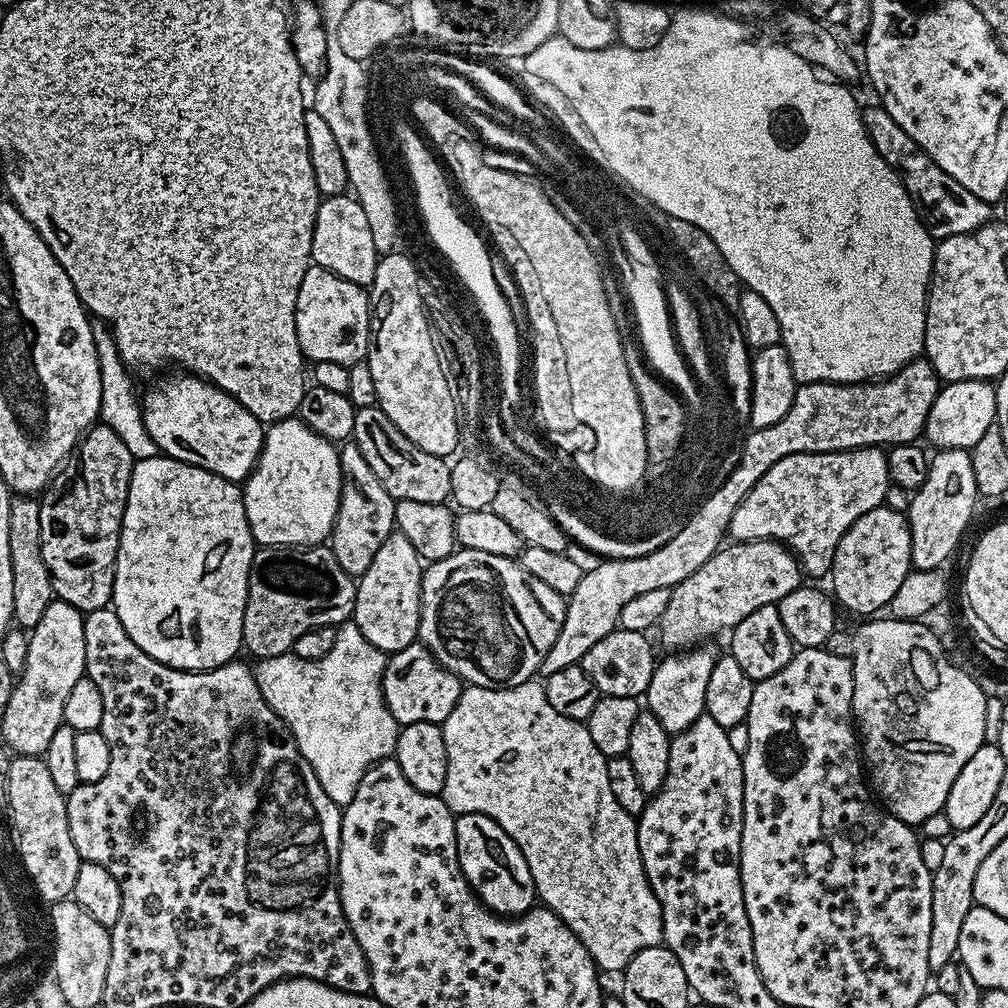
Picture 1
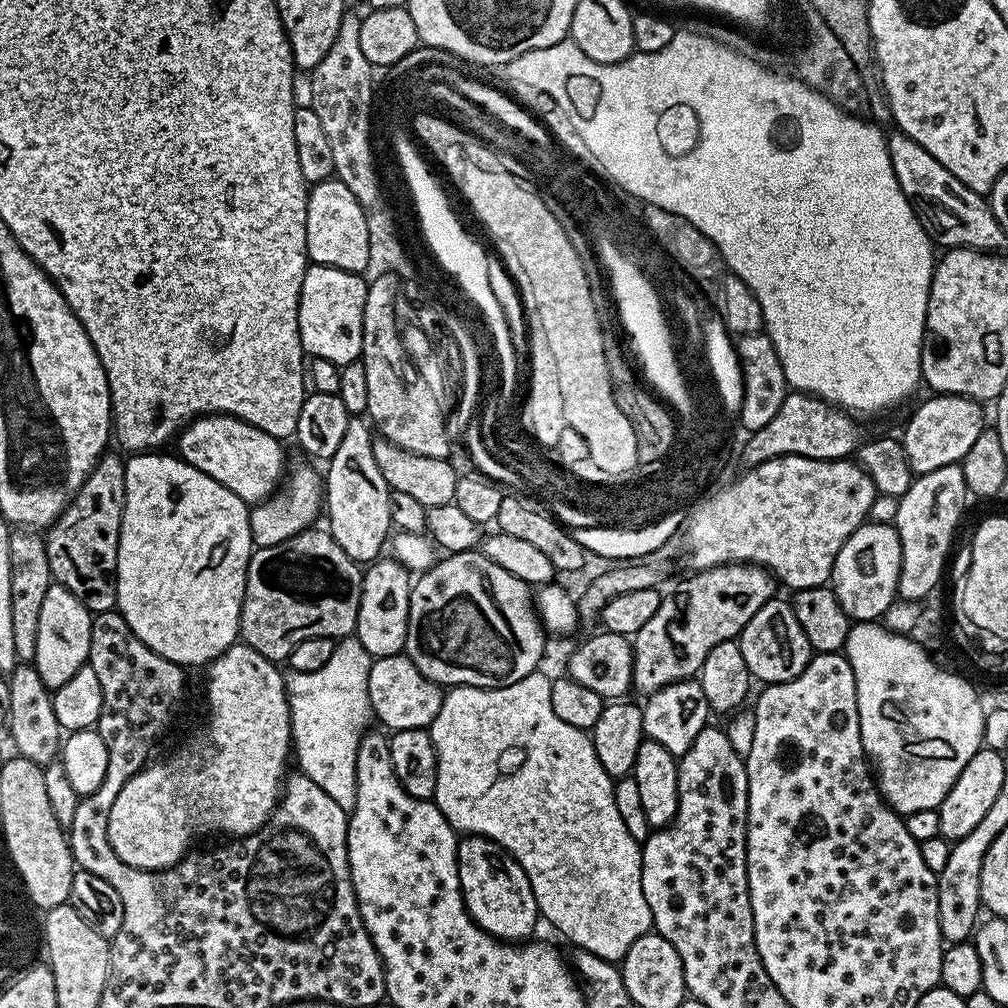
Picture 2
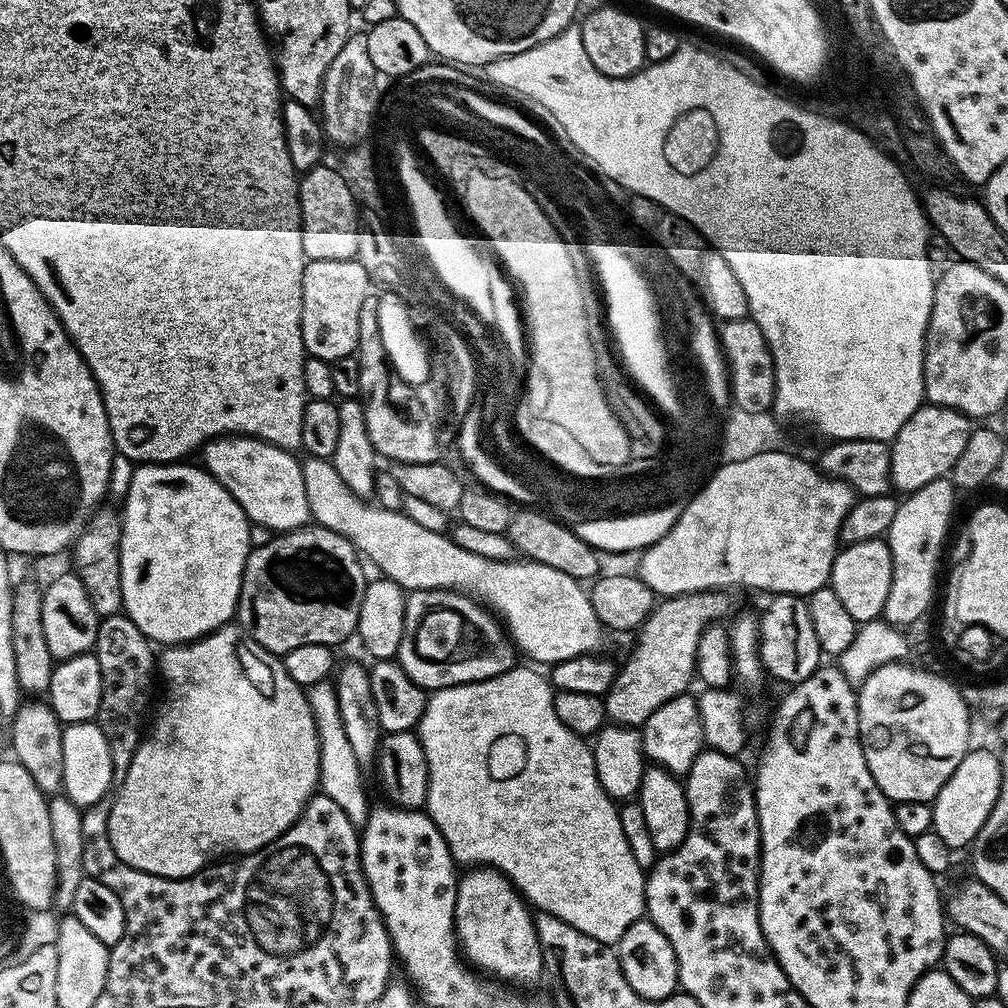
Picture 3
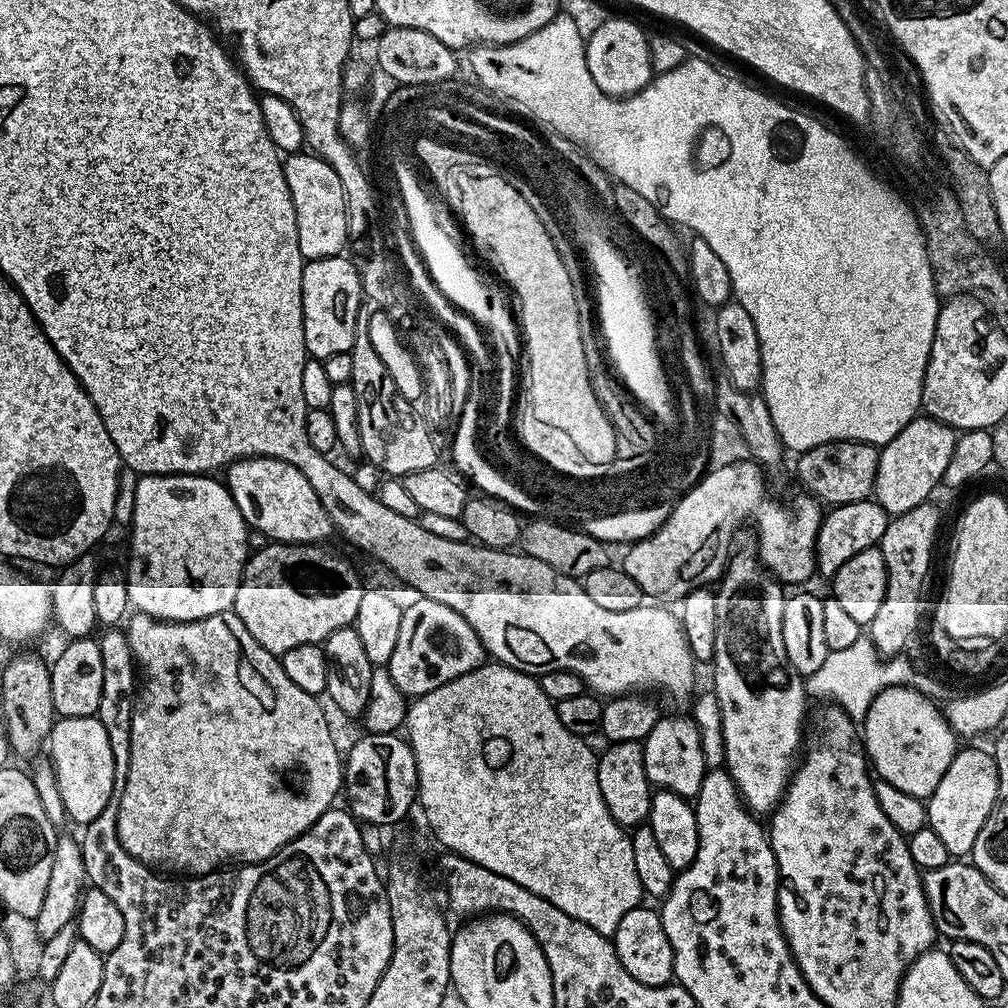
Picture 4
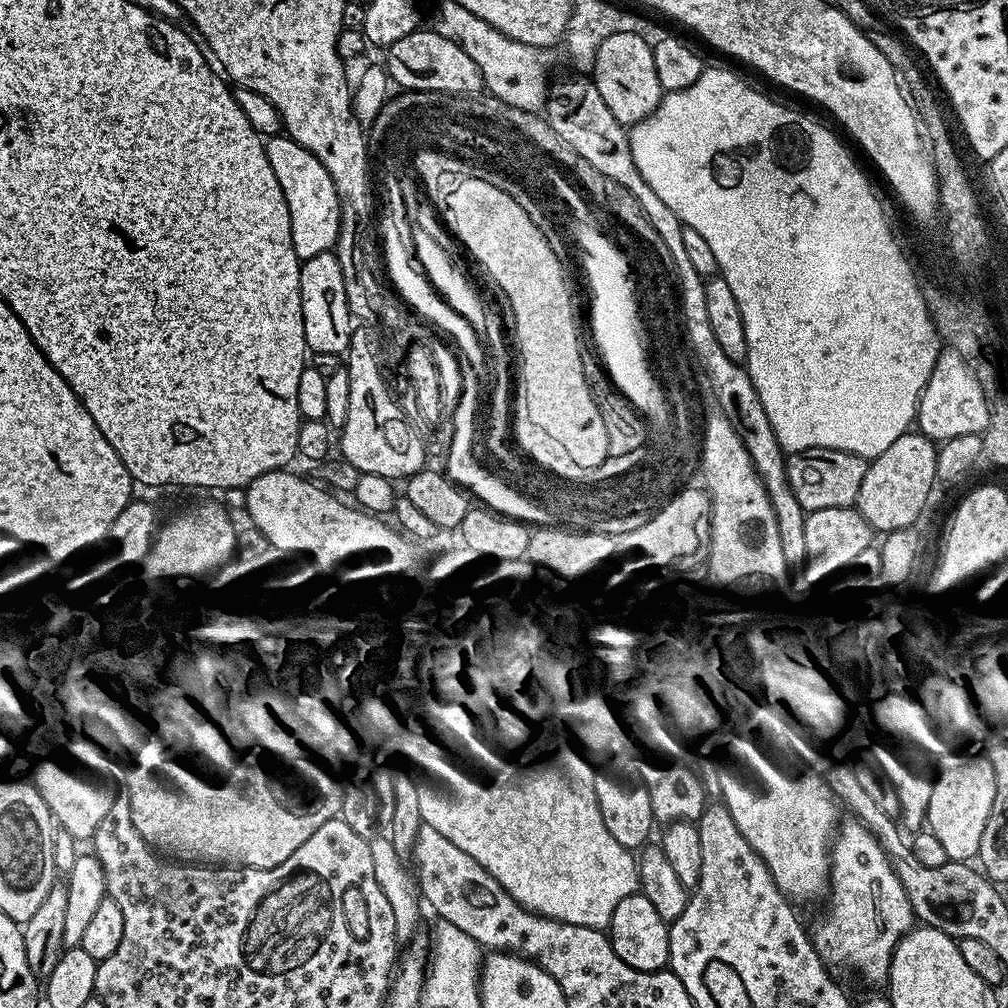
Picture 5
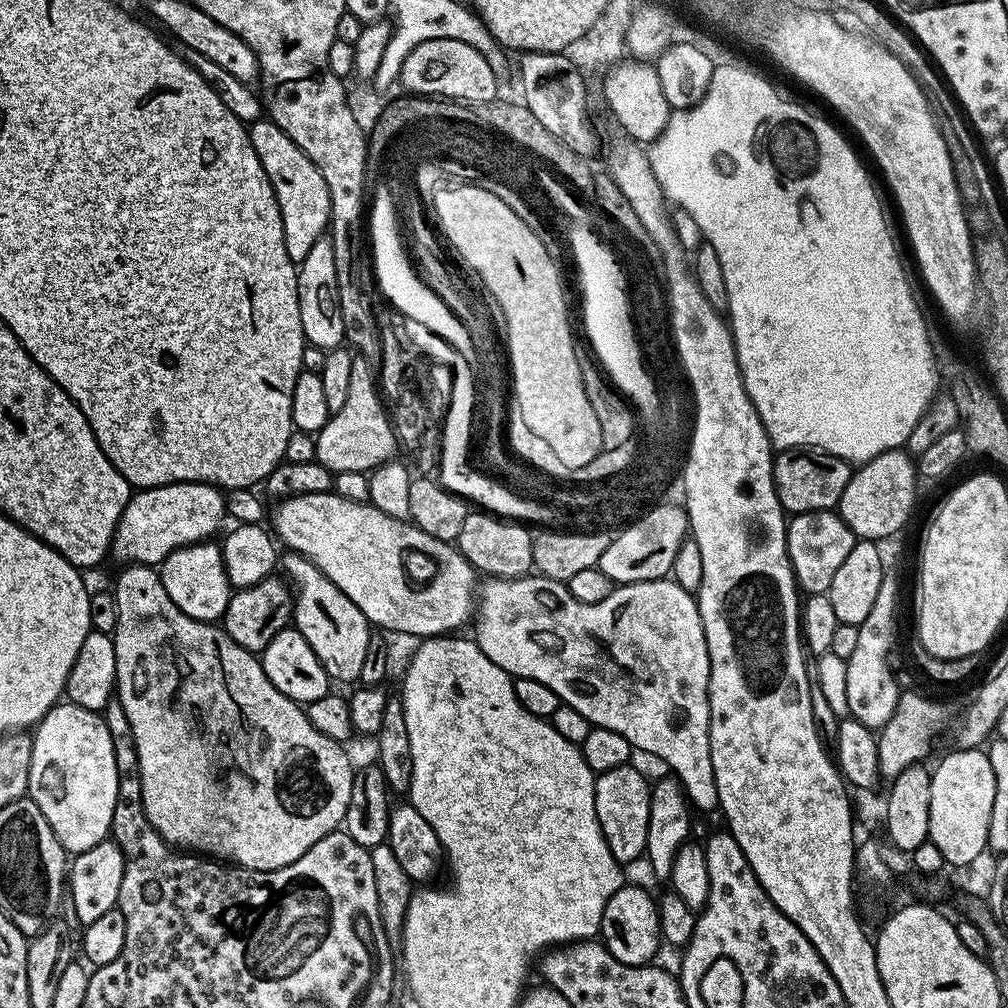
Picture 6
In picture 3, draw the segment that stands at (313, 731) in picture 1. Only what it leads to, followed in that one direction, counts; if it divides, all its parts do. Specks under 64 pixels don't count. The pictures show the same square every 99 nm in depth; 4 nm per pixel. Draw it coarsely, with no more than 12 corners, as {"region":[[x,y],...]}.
{"region":[[331,683],[311,685],[319,791],[358,830],[370,803]]}

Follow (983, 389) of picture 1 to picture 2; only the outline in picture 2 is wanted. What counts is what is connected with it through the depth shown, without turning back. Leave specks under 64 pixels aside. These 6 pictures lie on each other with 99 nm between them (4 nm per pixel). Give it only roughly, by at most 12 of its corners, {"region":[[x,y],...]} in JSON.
{"region":[[932,394],[902,435],[916,474],[959,464],[986,427],[981,401]]}

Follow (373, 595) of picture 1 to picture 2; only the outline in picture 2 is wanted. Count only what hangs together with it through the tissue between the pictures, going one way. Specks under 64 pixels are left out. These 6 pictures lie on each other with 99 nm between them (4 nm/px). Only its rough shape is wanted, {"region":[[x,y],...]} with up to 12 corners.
{"region":[[395,558],[363,569],[355,639],[404,652],[413,577]]}

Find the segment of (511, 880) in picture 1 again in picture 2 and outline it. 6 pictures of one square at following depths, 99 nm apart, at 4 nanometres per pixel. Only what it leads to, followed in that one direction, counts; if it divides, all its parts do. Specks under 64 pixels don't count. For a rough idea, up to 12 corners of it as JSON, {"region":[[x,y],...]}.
{"region":[[465,835],[458,878],[472,920],[498,940],[533,935],[540,907],[498,842]]}

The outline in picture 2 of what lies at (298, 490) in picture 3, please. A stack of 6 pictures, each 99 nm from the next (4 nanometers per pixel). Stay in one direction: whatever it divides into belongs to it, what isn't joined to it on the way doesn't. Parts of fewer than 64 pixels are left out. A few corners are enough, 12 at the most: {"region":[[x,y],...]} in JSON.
{"region":[[198,416],[181,460],[249,506],[286,472],[283,443],[245,420]]}

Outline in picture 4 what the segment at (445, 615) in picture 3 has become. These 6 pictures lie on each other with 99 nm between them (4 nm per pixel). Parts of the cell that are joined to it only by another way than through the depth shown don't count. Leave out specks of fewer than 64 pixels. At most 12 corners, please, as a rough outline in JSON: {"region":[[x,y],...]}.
{"region":[[416,598],[386,665],[415,698],[485,663],[474,626]]}

